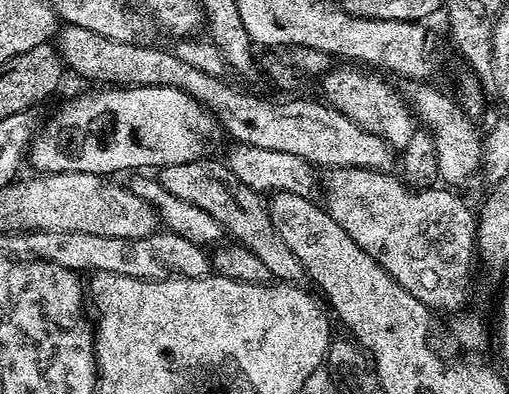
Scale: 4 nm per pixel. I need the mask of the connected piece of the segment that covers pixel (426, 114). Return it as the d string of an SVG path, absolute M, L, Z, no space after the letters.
M406 80L404 86L404 95L406 103L410 105L413 115L416 117L419 125L425 126L432 133L435 144L435 154L438 159L437 175L442 175L447 180L445 183L450 186L462 184L478 167L484 164L483 159L483 133L478 133L478 128L473 124L471 117L463 110L462 106L454 99L449 100L438 88L433 88L433 83L423 82L421 80Z

